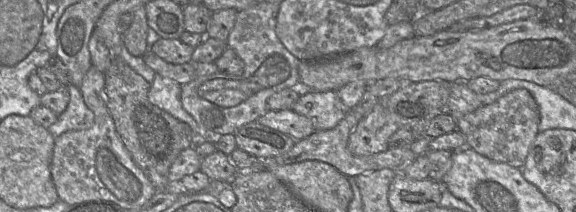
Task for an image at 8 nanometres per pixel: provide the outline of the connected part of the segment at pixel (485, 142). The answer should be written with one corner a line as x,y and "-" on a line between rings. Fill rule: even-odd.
524,88
514,89
495,102
477,108
456,119
457,129
466,138
468,147
479,154
521,169
539,130
539,106

